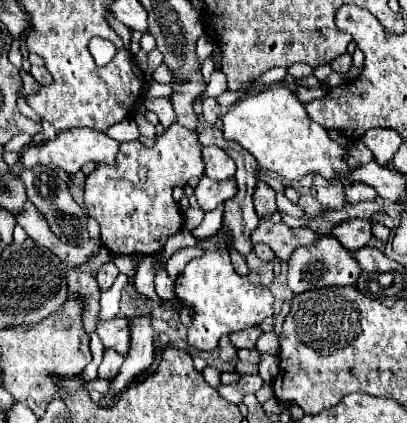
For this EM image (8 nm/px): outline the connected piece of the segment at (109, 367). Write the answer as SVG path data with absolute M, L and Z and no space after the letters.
M104 349L104 359L98 367L98 379L114 379L114 375L118 375L118 367L122 367L124 357L118 355L116 351Z

